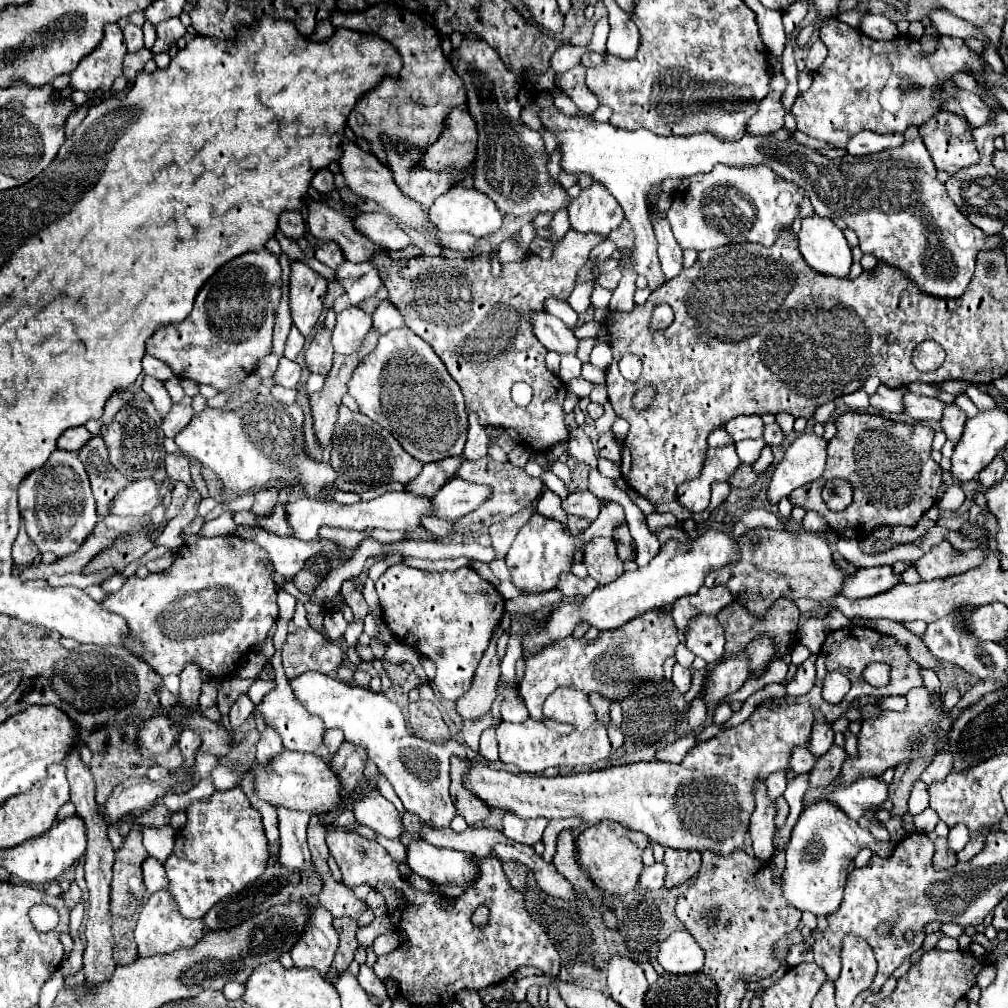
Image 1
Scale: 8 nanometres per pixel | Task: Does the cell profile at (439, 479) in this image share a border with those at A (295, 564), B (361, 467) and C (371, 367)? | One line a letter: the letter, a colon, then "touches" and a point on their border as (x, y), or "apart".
A: apart
B: touches (415, 477)
C: touches (442, 459)

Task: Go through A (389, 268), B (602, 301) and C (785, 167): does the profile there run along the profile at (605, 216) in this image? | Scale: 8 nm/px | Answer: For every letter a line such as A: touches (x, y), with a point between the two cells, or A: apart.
A: touches (589, 232)
B: apart
C: touches (613, 196)

